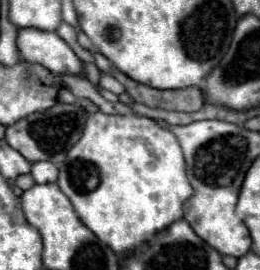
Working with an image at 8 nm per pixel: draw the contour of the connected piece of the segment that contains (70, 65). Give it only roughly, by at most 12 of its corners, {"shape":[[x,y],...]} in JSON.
{"shape":[[19,29],[19,53],[55,73],[83,75],[81,61],[53,31]]}

